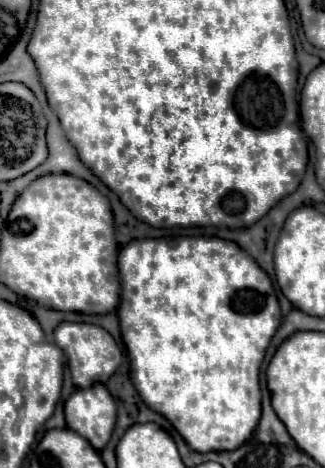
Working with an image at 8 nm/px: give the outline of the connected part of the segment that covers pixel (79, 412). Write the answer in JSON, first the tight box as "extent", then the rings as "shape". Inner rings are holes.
{"extent":[65,384,115,450],"shape":[[[103,384],[75,390],[65,402],[67,428],[83,436],[95,450],[105,448],[115,426],[115,402]]]}

